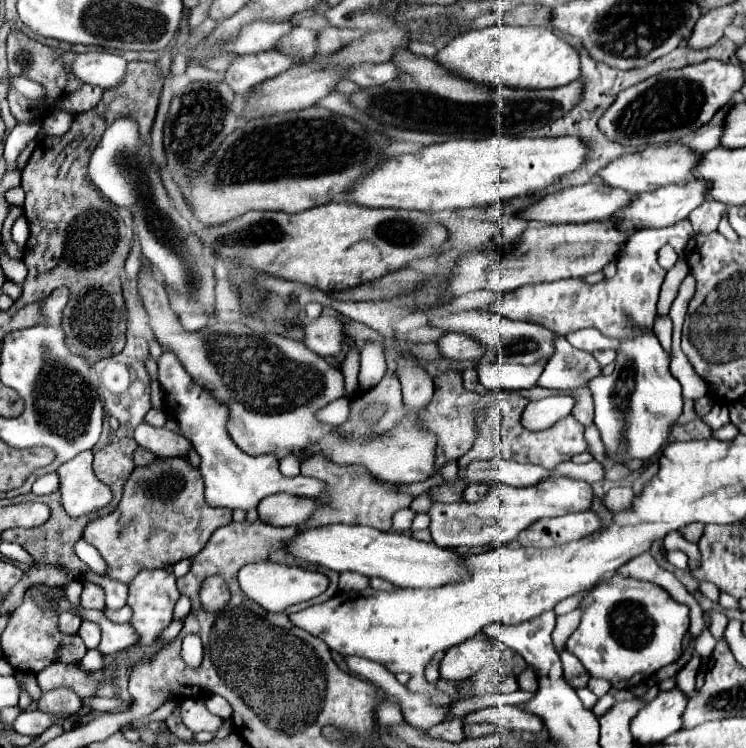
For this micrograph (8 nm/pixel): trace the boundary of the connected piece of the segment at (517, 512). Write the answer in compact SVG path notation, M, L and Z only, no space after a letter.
M549 476L541 484L529 488L515 488L507 484L495 484L487 498L469 504L433 504L429 510L431 516L431 536L433 542L441 548L459 548L459 546L488 546L489 544L507 544L529 524L541 520L543 516L561 516L569 512L589 510L593 502L593 488L583 480L571 480L565 476Z

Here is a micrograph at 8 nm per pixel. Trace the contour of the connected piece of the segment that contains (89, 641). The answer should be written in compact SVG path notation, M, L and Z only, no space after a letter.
M83 620L81 628L79 628L79 634L85 642L87 648L97 648L99 646L99 634L101 634L101 628L97 622L89 622L89 620Z

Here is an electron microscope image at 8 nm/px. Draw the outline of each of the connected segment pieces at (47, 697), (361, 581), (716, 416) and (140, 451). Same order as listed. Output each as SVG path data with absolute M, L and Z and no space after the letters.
M53 688L41 692L41 698L37 700L37 708L41 712L49 712L55 718L61 718L77 712L81 708L81 698L71 688Z
M341 572L339 576L339 590L351 592L351 590L363 590L369 586L369 578L357 574L357 572Z
M715 404L715 406L711 408L711 412L705 414L701 420L703 420L703 424L707 424L711 430L717 430L717 428L729 424L727 404Z
M137 448L133 460L135 460L135 466L145 466L145 464L151 464L153 460L159 460L159 458L155 454L151 454L149 450L145 450L145 448Z

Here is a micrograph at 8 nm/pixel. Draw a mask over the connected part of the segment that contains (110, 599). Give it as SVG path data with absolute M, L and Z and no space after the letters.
M89 571L87 575L86 581L99 584L105 590L105 596L107 596L105 598L105 610L119 610L127 604L127 584L103 578L103 576L92 571Z

